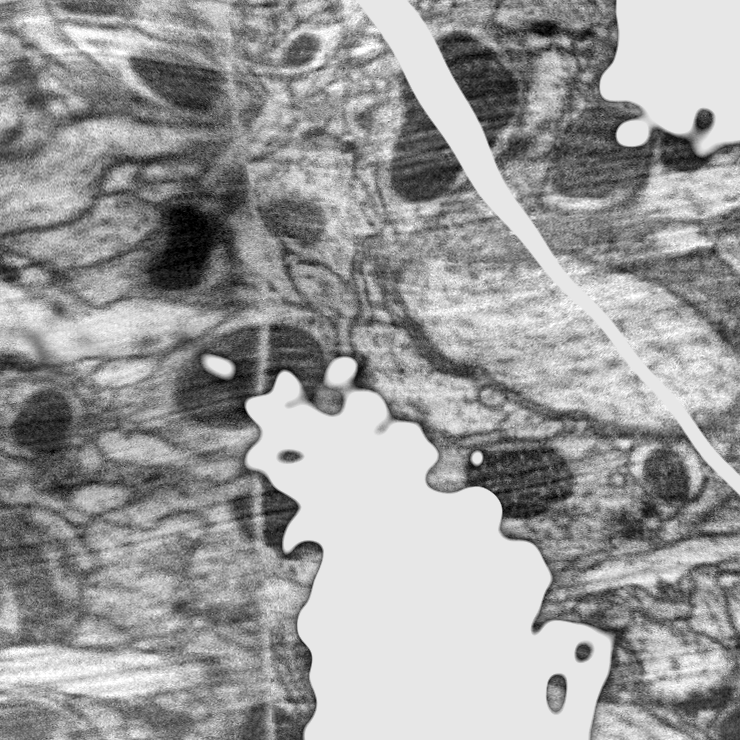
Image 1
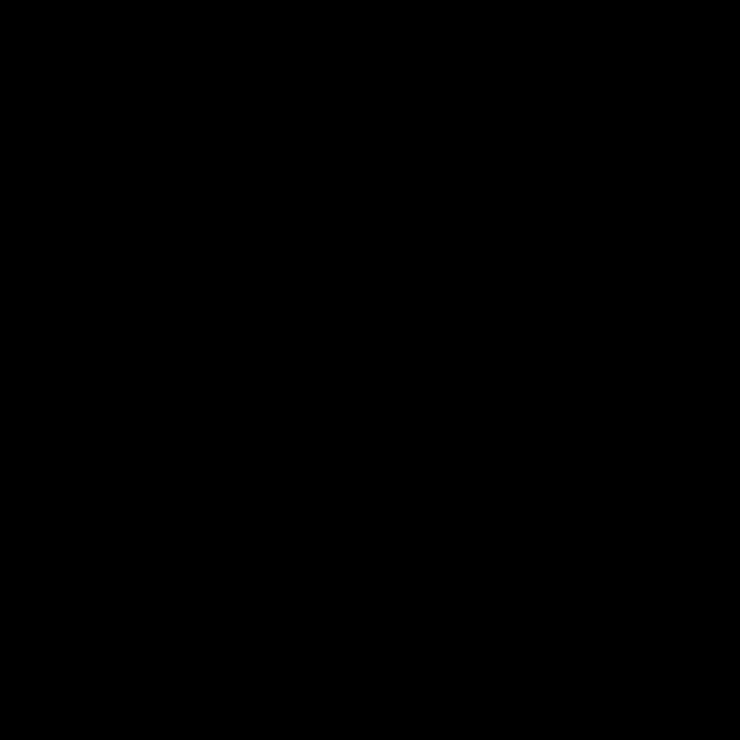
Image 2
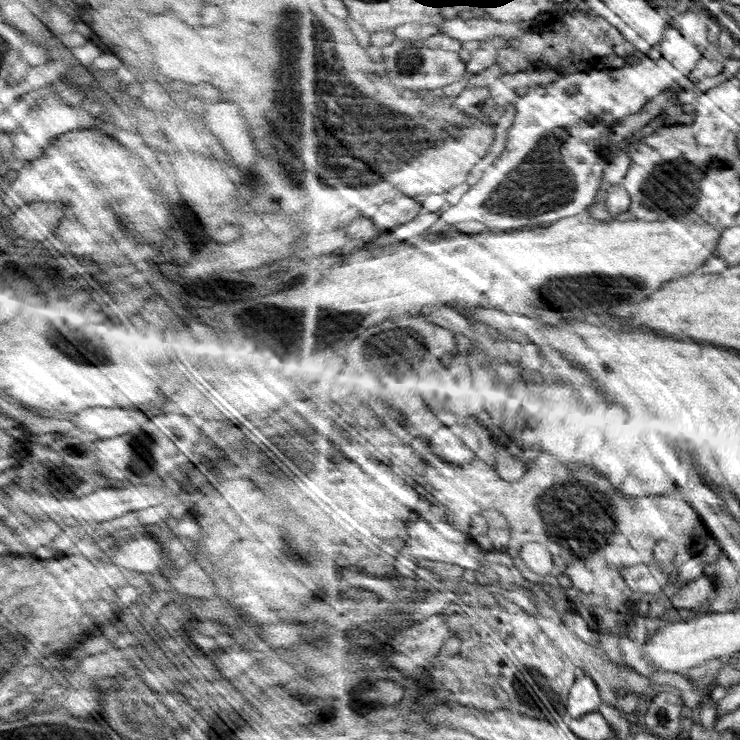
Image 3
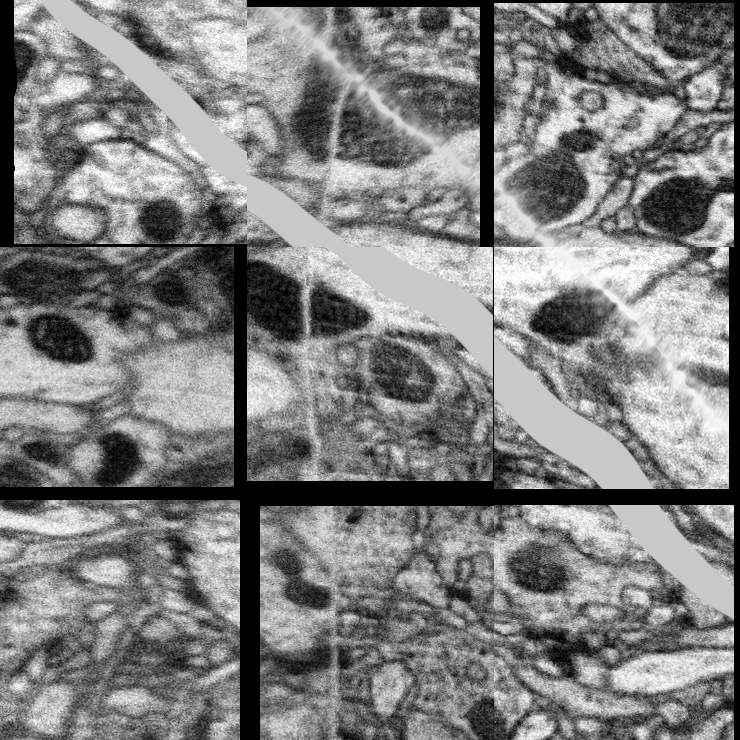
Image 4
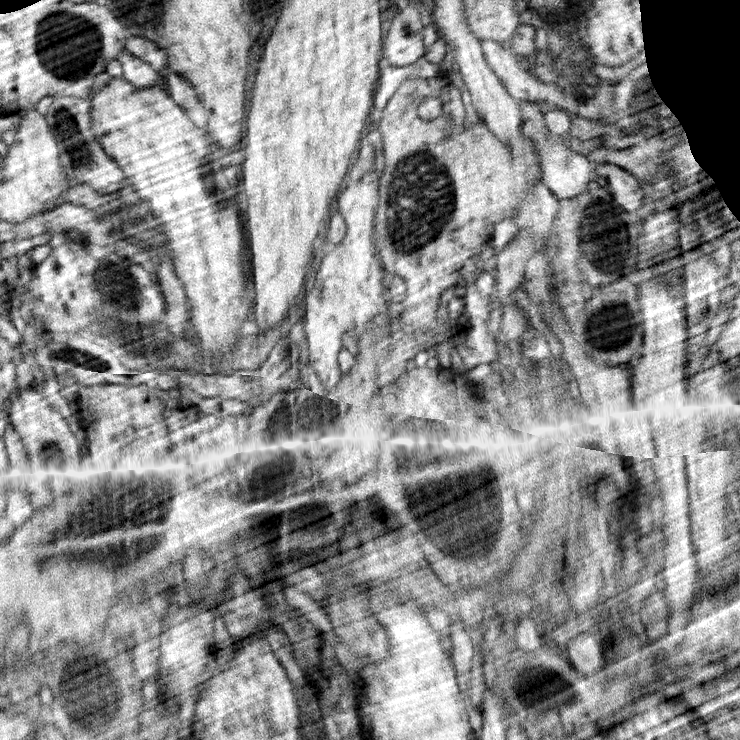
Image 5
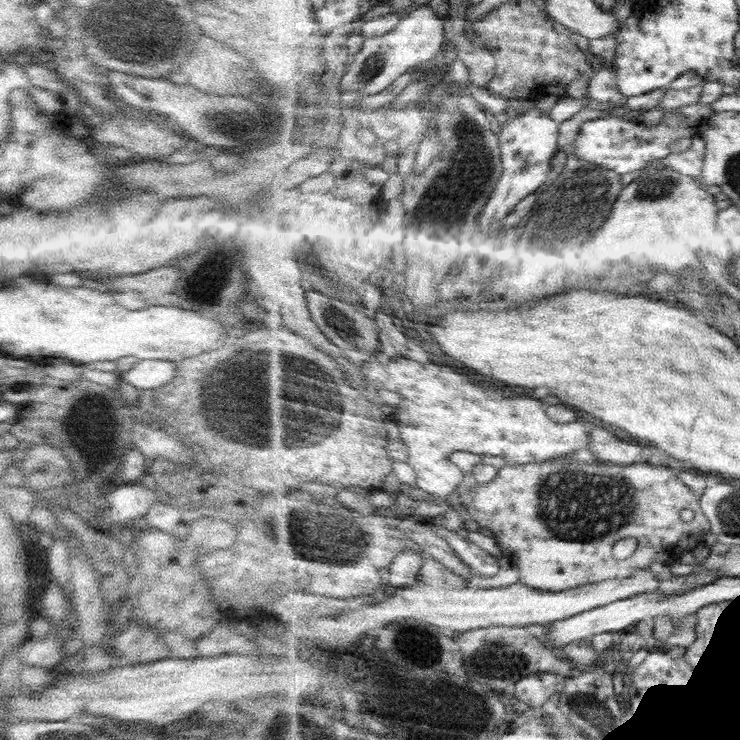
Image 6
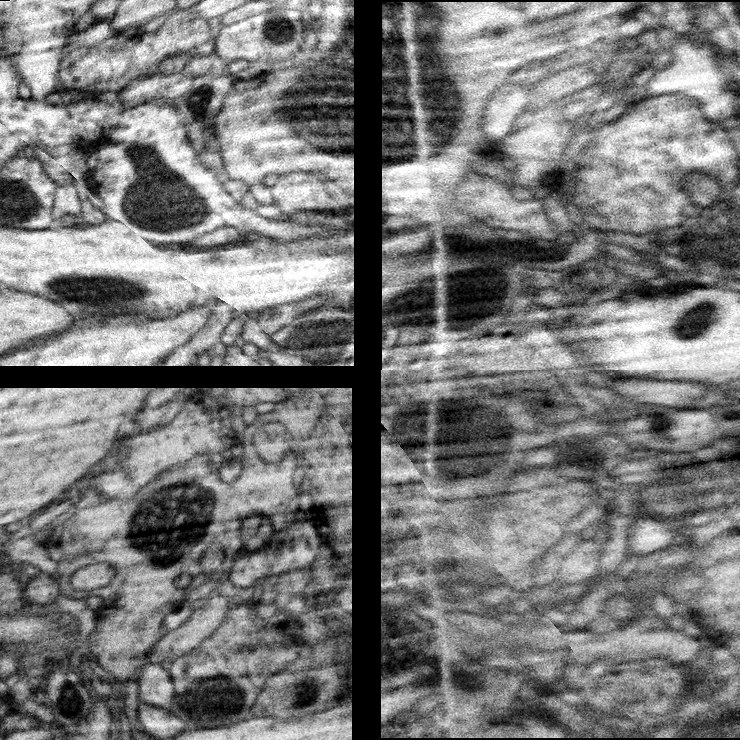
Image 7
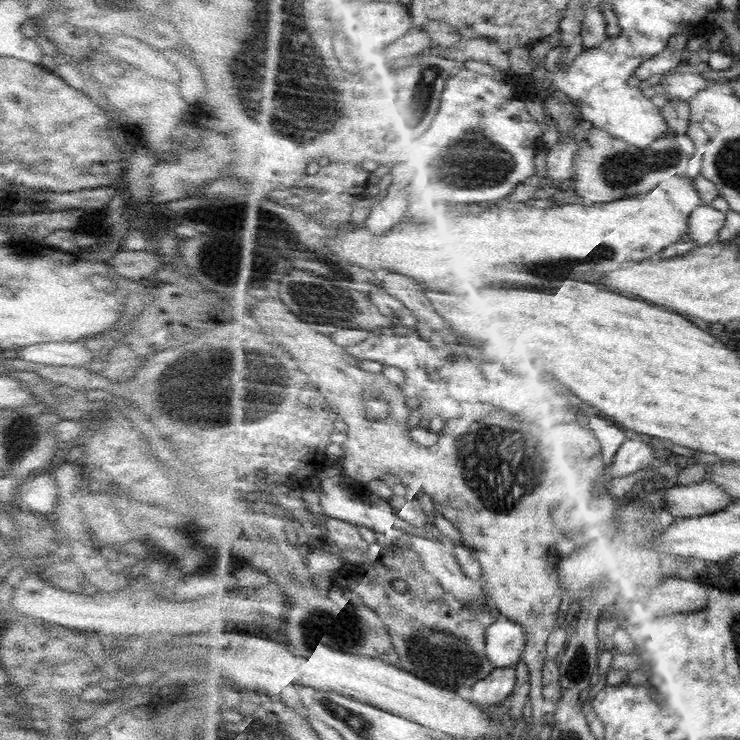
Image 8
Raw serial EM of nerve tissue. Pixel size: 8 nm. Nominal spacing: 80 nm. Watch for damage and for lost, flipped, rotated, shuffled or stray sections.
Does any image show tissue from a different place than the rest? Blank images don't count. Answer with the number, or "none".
none

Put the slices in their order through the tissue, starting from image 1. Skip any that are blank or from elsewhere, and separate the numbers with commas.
1, 6, 5, 8, 7, 3, 4

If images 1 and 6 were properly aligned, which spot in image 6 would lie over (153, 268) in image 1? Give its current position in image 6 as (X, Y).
(182, 281)

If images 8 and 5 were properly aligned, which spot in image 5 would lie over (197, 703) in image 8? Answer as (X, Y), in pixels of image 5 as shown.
(723, 433)

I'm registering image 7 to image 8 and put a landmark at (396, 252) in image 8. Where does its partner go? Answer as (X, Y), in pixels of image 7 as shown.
(244, 281)

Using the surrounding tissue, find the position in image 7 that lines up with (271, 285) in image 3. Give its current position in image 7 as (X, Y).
(481, 243)

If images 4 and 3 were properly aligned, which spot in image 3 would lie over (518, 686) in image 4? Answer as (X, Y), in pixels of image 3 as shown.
(563, 655)

